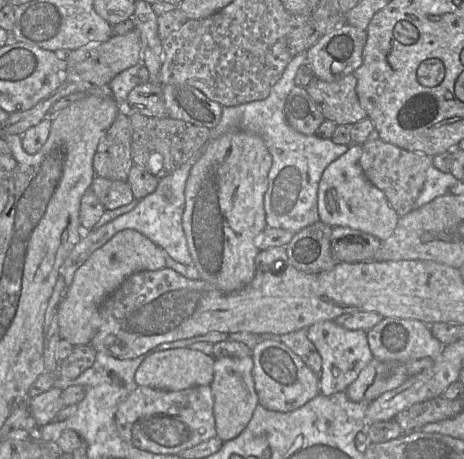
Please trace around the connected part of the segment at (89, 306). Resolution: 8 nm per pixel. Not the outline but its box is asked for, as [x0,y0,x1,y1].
[57,229,166,347]

